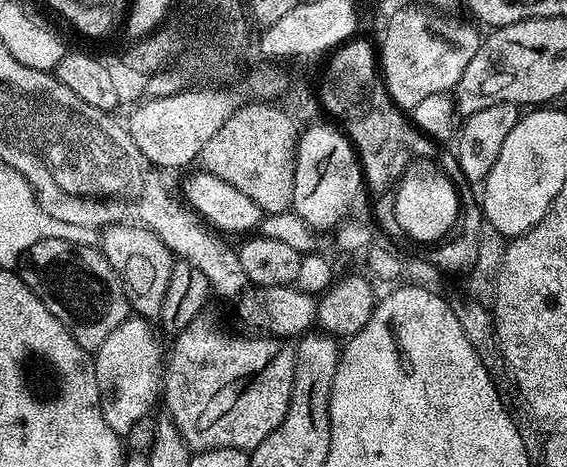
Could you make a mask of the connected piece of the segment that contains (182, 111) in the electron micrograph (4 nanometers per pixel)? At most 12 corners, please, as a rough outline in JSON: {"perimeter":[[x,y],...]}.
{"perimeter":[[220,93],[153,97],[126,120],[161,170],[199,158],[232,114]]}

